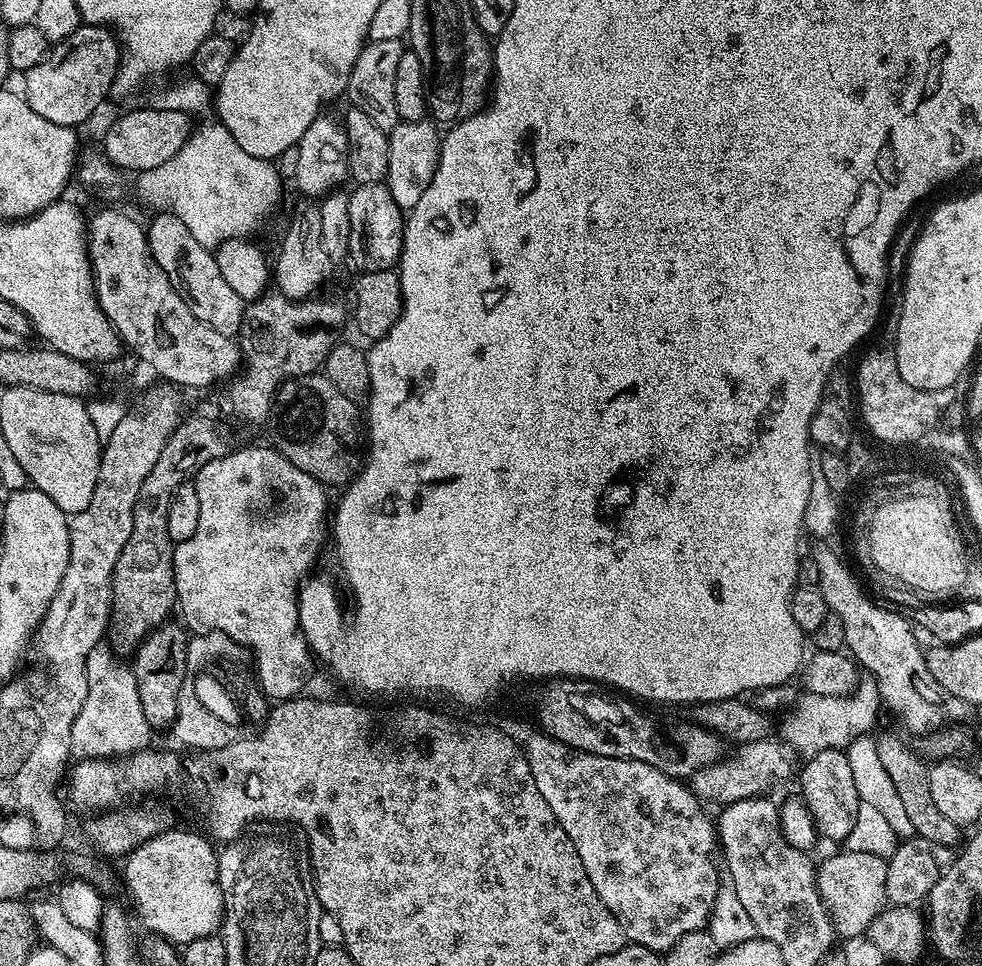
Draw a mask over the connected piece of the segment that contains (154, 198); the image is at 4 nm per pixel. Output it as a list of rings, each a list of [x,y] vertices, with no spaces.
[[[219,122],[204,124],[195,129],[188,140],[170,158],[170,162],[162,162],[154,170],[139,173],[136,192],[144,204],[149,204],[156,212],[169,212],[182,222],[195,236],[209,246],[219,246],[223,240],[239,240],[251,237],[252,231],[271,214],[280,200],[280,182],[282,175],[279,167],[271,160],[254,158],[234,142],[234,134],[226,130],[226,126]]]

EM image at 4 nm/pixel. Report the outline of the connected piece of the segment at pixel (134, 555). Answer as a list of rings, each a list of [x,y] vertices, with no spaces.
[[[204,404],[197,412],[192,412],[189,416],[185,415],[176,425],[166,446],[162,446],[162,455],[158,458],[158,462],[154,462],[154,470],[150,470],[150,474],[146,474],[146,482],[142,482],[142,490],[138,490],[138,502],[134,502],[134,526],[130,534],[130,542],[126,542],[126,546],[122,546],[122,554],[118,554],[118,562],[112,571],[110,632],[111,635],[116,635],[117,645],[115,644],[115,647],[117,649],[135,649],[152,629],[159,628],[161,624],[165,623],[171,617],[168,615],[174,612],[177,607],[174,566],[172,565],[174,542],[168,537],[166,530],[170,502],[174,498],[174,490],[178,490],[180,484],[189,483],[200,471],[202,465],[214,458],[224,456],[229,451],[230,444],[224,441],[224,436],[220,433],[220,416],[216,413],[215,406]]]

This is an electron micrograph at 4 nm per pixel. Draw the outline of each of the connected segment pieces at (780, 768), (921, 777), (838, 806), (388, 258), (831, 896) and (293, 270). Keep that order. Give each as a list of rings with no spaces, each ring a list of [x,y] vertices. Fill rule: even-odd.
[[[769,738],[739,745],[733,751],[736,752],[733,756],[725,755],[718,762],[693,773],[690,777],[690,787],[696,799],[709,805],[712,803],[716,804],[715,806],[723,806],[738,800],[749,800],[752,796],[767,793],[767,788],[772,788],[791,776],[793,779],[798,768],[797,757],[779,739],[776,740]]]
[[[892,732],[879,734],[875,739],[878,759],[885,766],[886,773],[890,774],[890,779],[898,790],[899,799],[907,811],[907,817],[910,818],[915,835],[926,838],[930,842],[938,842],[940,846],[947,848],[959,845],[961,825],[950,822],[950,818],[946,818],[938,811],[938,806],[934,806],[934,798],[930,798],[929,765],[923,764],[919,756],[912,752],[911,746],[902,737],[895,736]]]
[[[831,748],[807,757],[799,769],[798,780],[799,776],[798,795],[806,802],[814,818],[817,833],[823,839],[825,836],[828,840],[847,841],[850,830],[854,828],[854,818],[858,814],[861,801],[855,790],[854,777],[851,774],[846,752],[839,748]]]
[[[356,184],[349,195],[350,240],[347,259],[357,273],[395,269],[404,245],[405,213],[394,202],[388,185]]]
[[[841,850],[837,856],[828,856],[819,861],[816,869],[816,889],[820,891],[822,902],[826,906],[828,916],[837,937],[852,940],[855,936],[863,937],[867,933],[870,922],[878,918],[888,904],[886,894],[887,859],[878,854],[862,854]]]
[[[300,198],[292,208],[292,217],[284,228],[280,249],[274,258],[274,284],[278,291],[291,300],[306,300],[317,295],[334,262],[322,247],[320,206],[315,199]]]

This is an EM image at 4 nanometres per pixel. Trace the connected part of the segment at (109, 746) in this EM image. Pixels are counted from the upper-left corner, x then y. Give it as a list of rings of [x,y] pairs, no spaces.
[[[101,642],[87,656],[86,699],[72,727],[72,756],[81,760],[123,758],[147,749],[146,725],[139,715],[137,680],[131,667],[118,660],[117,653]]]

